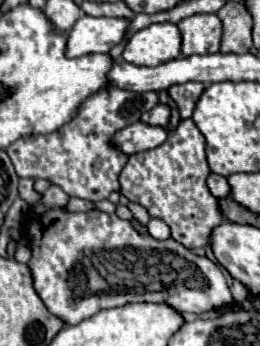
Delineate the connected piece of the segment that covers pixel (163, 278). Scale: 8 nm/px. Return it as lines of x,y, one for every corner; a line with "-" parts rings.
47,209
37,217
29,217
25,229
31,245
31,259
27,267
31,269
33,287
45,307
69,325
89,319
103,309
123,307
127,303
165,303
179,313
207,313
231,303
227,281
211,259
191,253
173,237
159,241
149,233
139,233
131,221
123,221
115,213
73,213
67,209

